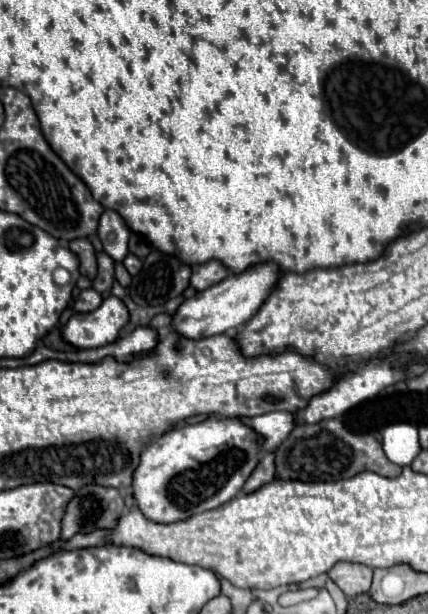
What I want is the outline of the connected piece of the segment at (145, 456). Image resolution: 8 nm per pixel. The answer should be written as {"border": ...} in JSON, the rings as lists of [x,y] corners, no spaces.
{"border":[[[207,418],[201,424],[187,424],[175,430],[165,432],[163,436],[155,438],[143,452],[139,466],[133,472],[133,498],[143,516],[151,522],[159,524],[173,524],[187,520],[195,514],[219,508],[221,504],[233,500],[241,494],[241,488],[253,468],[257,466],[259,456],[259,442],[251,428],[243,426],[237,418]]]}

